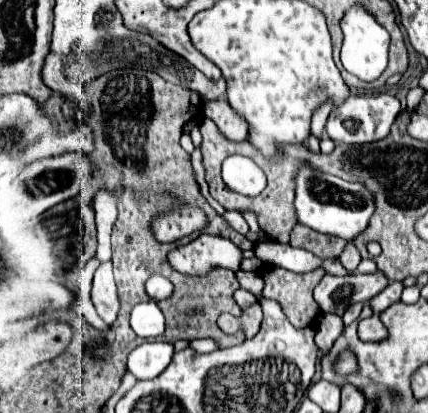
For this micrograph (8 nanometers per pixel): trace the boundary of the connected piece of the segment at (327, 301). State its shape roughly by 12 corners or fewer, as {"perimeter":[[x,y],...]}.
{"perimeter":[[383,271],[337,277],[327,273],[313,297],[323,313],[343,315],[369,301],[389,279]]}

